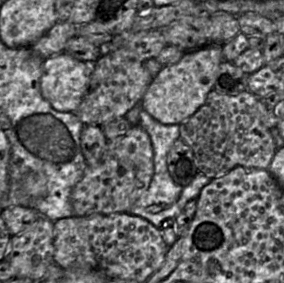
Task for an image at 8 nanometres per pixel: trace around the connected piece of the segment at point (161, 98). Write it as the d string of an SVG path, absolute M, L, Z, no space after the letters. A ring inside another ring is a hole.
M222 45L185 52L177 63L163 66L153 78L140 102L143 110L162 124L183 123L204 104L223 60Z

